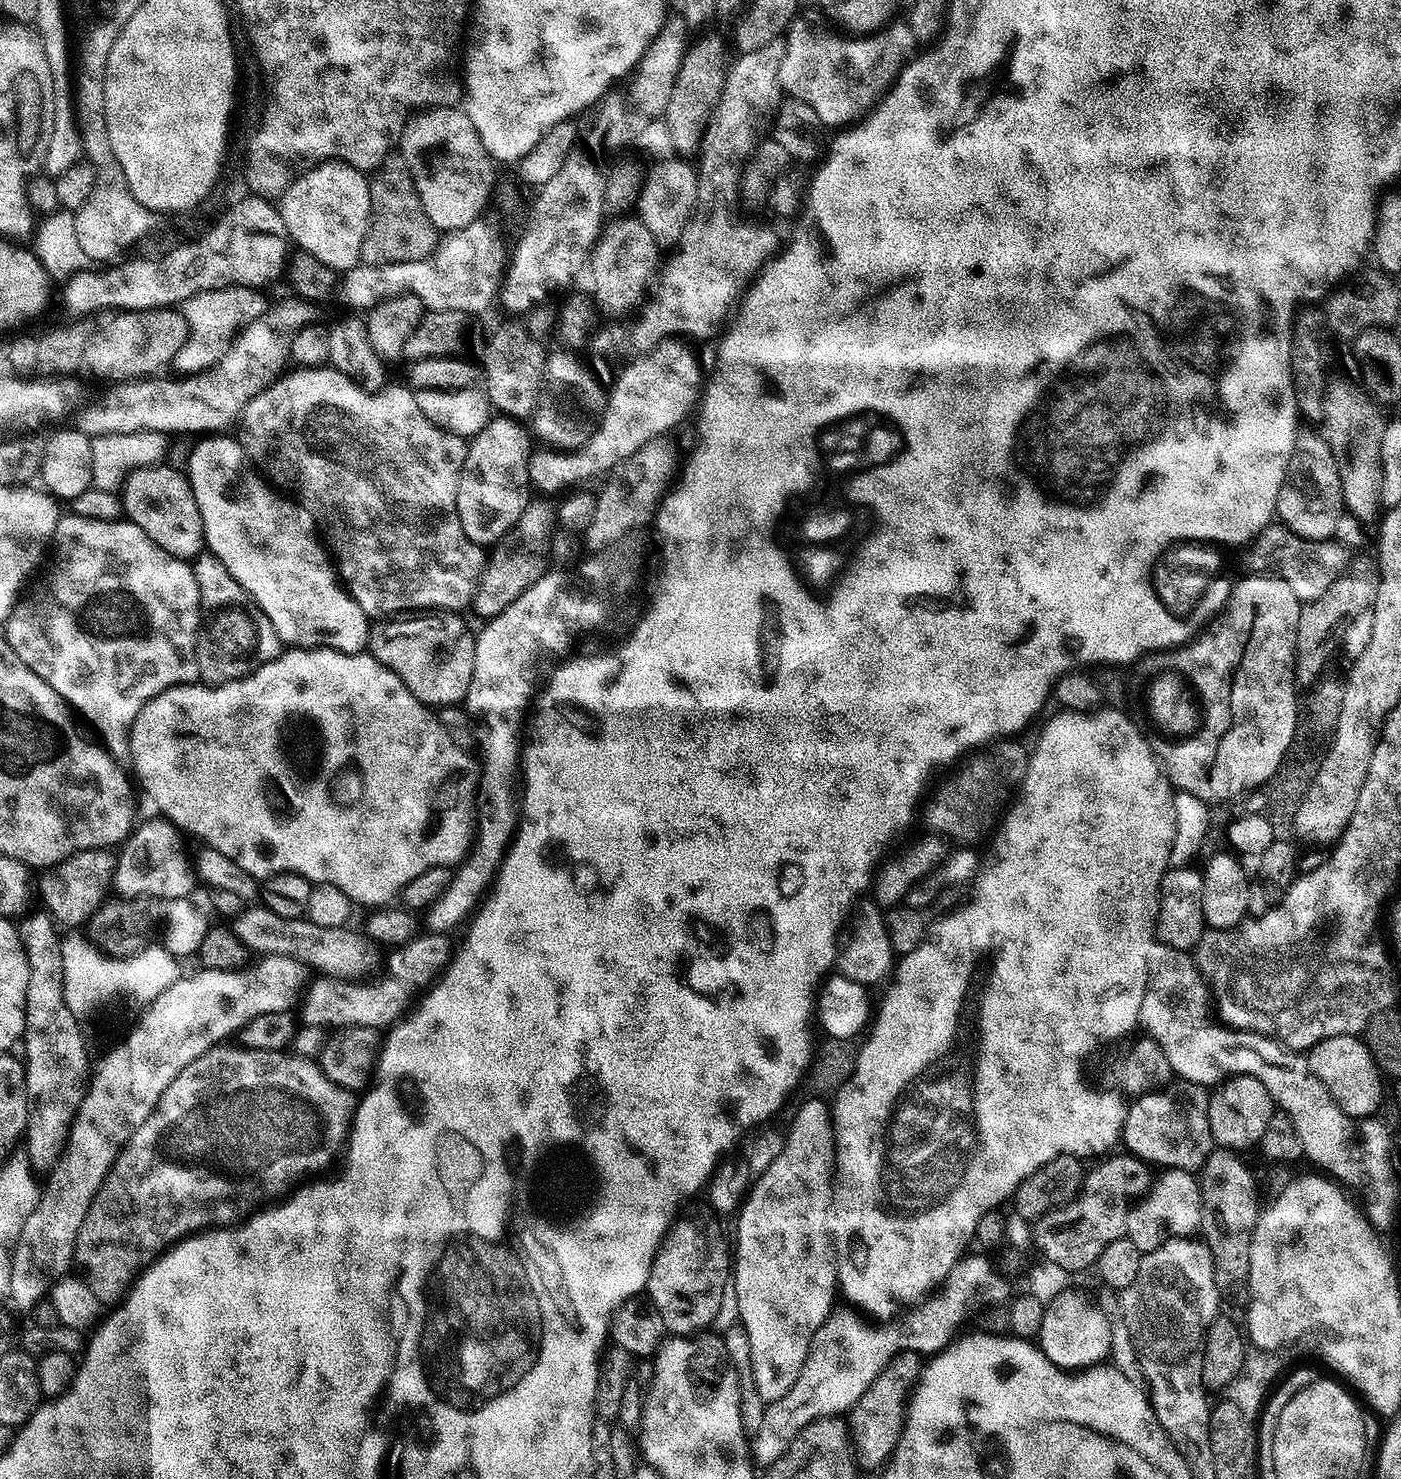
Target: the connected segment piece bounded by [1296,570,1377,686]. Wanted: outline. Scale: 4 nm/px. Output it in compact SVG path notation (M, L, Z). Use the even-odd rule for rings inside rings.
M1352 570L1337 578L1326 594L1318 594L1318 598L1301 603L1296 631L1296 679L1301 685L1315 685L1325 675L1324 667L1332 656L1328 639L1335 632L1337 635L1349 620L1371 609L1376 597L1376 581L1377 577L1373 573L1371 576L1368 572Z

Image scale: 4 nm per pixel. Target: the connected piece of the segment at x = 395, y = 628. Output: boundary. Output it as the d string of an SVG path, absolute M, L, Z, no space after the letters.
M436 610L431 614L412 614L407 618L388 618L383 622L376 622L368 630L367 651L382 666L386 666L426 706L439 710L449 706L456 706L463 701L470 686L470 678L474 674L474 650L476 637L473 629L468 629L468 624L463 620L463 615L452 610Z

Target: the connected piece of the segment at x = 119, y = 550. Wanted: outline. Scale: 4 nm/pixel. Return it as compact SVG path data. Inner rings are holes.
M61 515L50 541L50 556L52 552L53 564L49 566L44 581L29 596L27 593L16 601L14 610L2 624L3 639L7 640L14 650L14 654L18 654L18 658L22 658L22 662L26 662L26 666L30 666L30 670L34 670L34 674L38 674L38 678L42 678L42 682L50 685L68 703L69 708L75 710L79 715L81 712L96 727L103 747L113 754L127 753L128 732L132 729L132 723L138 710L142 710L142 706L146 706L148 700L153 700L159 692L164 692L168 688L179 684L195 684L201 679L196 657L196 637L200 634L200 595L198 594L196 575L192 573L192 564L162 550L162 546L158 546L148 537L146 530L142 530L131 520L119 519L95 520L92 516Z

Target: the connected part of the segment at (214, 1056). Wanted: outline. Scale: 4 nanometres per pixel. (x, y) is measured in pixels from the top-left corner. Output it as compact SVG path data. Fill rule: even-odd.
M228 1046L209 1049L196 1061L190 1062L182 1070L182 1074L178 1074L178 1078L174 1078L174 1082L170 1082L170 1086L166 1086L158 1106L154 1106L150 1118L146 1118L146 1122L142 1122L142 1126L138 1126L135 1134L121 1148L119 1156L108 1170L104 1185L96 1191L96 1197L92 1200L90 1210L86 1214L82 1226L78 1229L74 1264L77 1269L81 1268L79 1271L82 1273L83 1280L94 1292L94 1298L100 1300L101 1305L115 1305L129 1291L130 1285L136 1277L173 1243L172 1232L185 1231L184 1233L187 1233L189 1231L187 1222L180 1220L179 1214L176 1213L180 1208L180 1196L184 1199L185 1206L188 1207L190 1223L196 1224L199 1220L208 1219L212 1219L212 1222L220 1222L223 1221L220 1219L224 1216L224 1204L252 1204L255 1202L256 1196L260 1200L268 1200L271 1196L281 1195L280 1197L283 1197L293 1187L291 1184L295 1180L300 1180L303 1176L310 1175L311 1172L320 1172L323 1168L330 1167L335 1162L336 1155L339 1152L341 1155L345 1151L349 1142L352 1117L356 1111L357 1101L349 1089L338 1086L334 1082L330 1082L330 1078L326 1078L326 1074L315 1059L307 1060L304 1056L284 1056L288 1054L283 1051L267 1052L247 1046L226 1047Z

